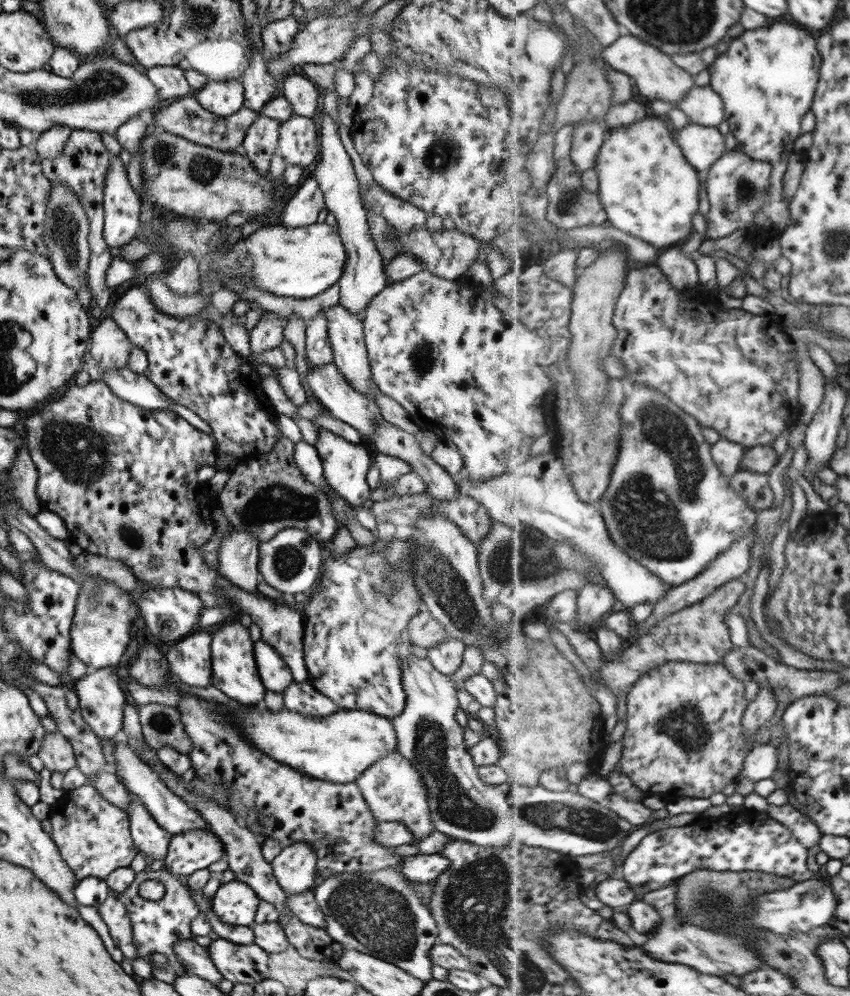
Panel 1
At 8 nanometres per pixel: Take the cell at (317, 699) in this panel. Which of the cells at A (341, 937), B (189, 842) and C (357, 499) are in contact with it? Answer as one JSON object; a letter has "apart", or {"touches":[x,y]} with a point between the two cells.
{"A":"apart","B":"apart","C":"apart"}

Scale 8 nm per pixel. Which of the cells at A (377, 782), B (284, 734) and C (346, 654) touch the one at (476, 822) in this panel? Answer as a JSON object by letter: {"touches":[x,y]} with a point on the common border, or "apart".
{"A":{"touches":[422,785]},"B":{"touches":[394,732]},"C":{"touches":[401,685]}}

